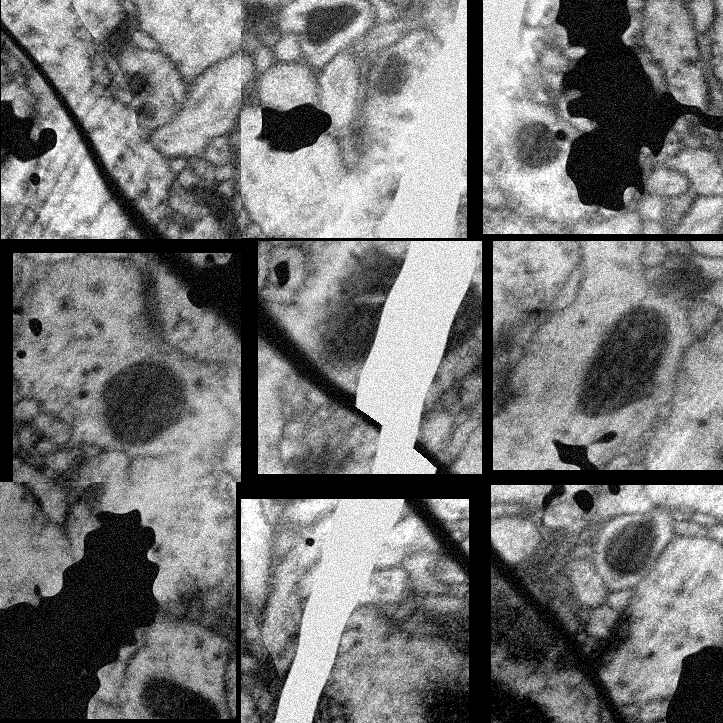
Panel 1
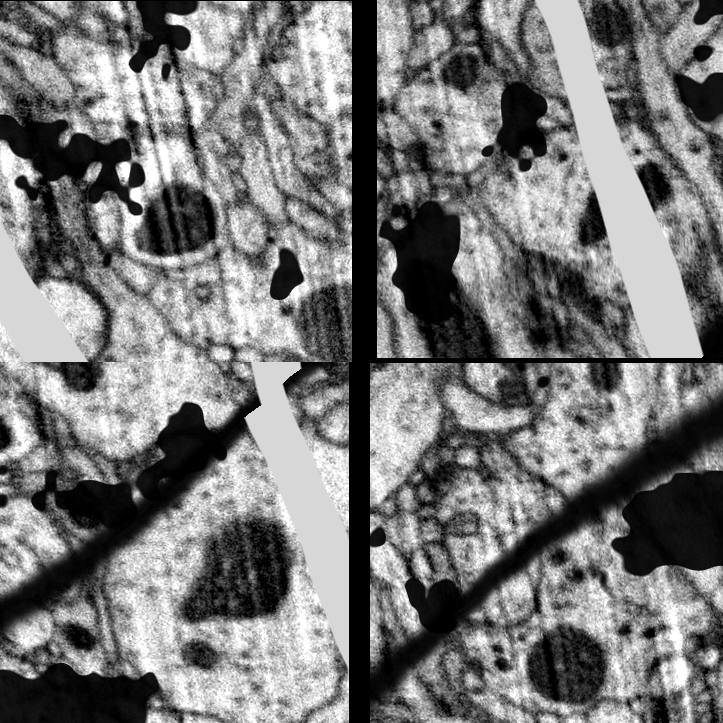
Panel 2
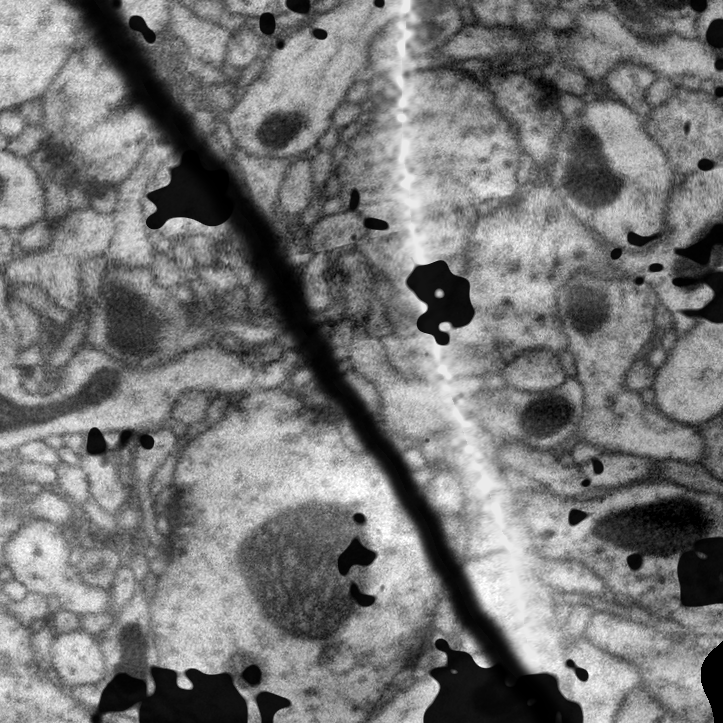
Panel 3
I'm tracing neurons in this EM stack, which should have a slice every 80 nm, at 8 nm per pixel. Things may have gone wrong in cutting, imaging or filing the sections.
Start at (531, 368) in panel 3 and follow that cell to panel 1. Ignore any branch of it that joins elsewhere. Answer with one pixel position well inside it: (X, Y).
(102, 480)

